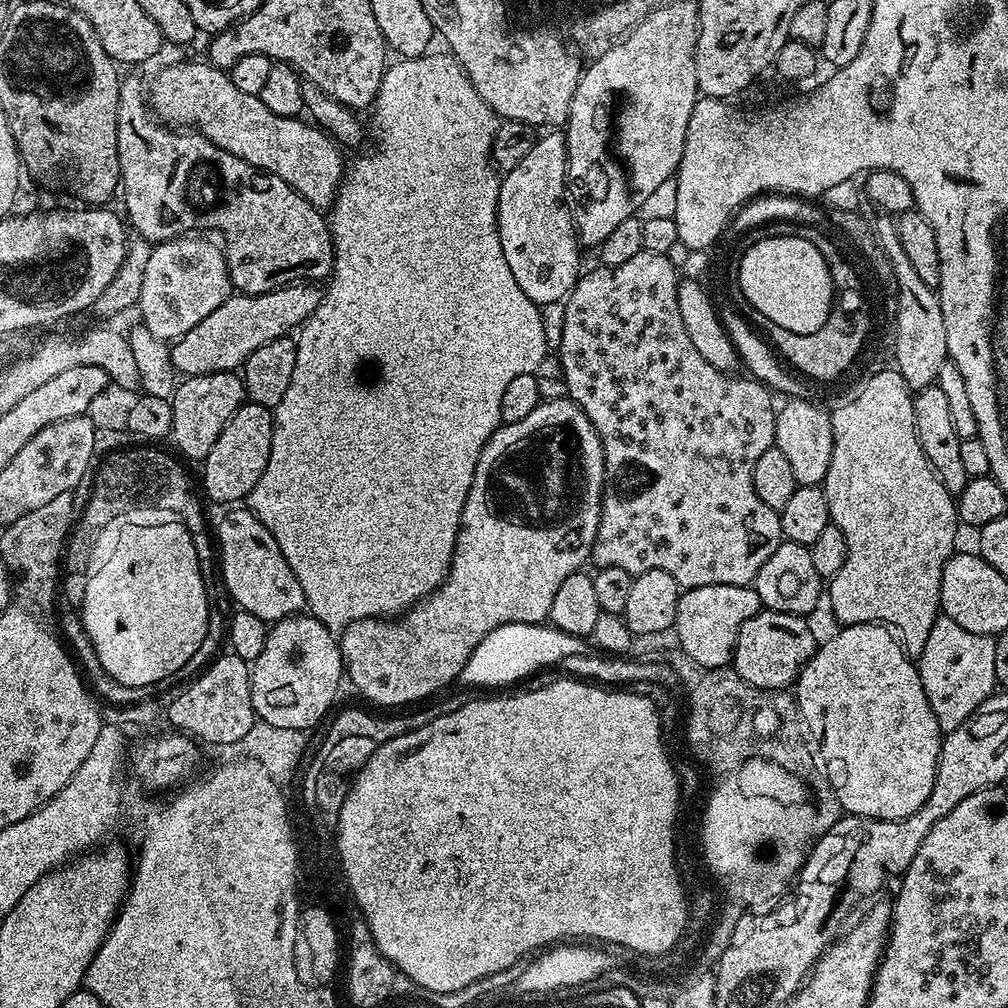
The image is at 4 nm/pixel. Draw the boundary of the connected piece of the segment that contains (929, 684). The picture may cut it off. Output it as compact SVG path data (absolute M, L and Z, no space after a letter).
M941 614L936 617L930 638L926 638L924 653L918 658L918 667L926 698L938 718L941 733L947 734L962 726L962 722L978 710L980 703L993 695L997 687L995 649L993 637L970 634L970 630L962 630L962 626L949 616Z

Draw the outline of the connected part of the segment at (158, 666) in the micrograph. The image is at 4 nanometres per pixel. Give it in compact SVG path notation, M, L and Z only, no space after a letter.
M162 522L154 526L124 526L119 531L120 537L112 553L105 558L104 565L87 577L84 601L79 606L80 617L98 654L98 662L102 662L102 670L106 670L110 678L122 682L122 686L148 690L151 684L160 684L167 676L175 677L176 672L194 657L202 638L206 638L207 590L196 548L188 544L184 528Z

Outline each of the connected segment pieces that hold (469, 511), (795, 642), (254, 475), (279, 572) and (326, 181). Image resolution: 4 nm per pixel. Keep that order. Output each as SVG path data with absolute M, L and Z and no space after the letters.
M567 398L561 400L545 399L526 418L520 422L501 423L486 442L486 446L480 452L478 466L474 470L474 482L470 486L470 494L466 494L466 506L462 510L460 529L456 535L456 545L452 555L452 564L448 567L448 576L435 588L429 596L418 603L413 604L407 612L399 618L373 618L371 620L355 620L349 628L339 633L338 643L340 653L344 659L344 671L347 679L352 679L352 684L372 704L381 704L384 708L396 708L399 704L412 704L415 700L424 700L427 696L435 694L439 688L444 688L448 683L459 677L460 671L466 665L467 659L474 653L475 647L492 630L506 626L510 623L543 625L548 620L550 605L554 603L554 594L558 594L558 586L570 578L570 574L581 571L585 567L590 556L590 546L596 541L595 515L584 517L580 509L580 436L579 432L588 432L590 428L588 419L584 413Z
M761 610L740 627L736 650L732 654L734 671L755 688L788 690L800 677L804 665L816 653L818 639L809 621L789 612Z
M246 402L222 426L222 434L218 434L218 442L210 446L210 454L202 462L204 468L204 492L212 500L224 506L232 506L243 501L258 486L258 478L266 470L270 462L270 446L274 438L272 425L273 409Z
M240 506L225 512L228 513L221 518L214 531L214 540L218 545L219 575L231 603L265 622L297 615L305 607L302 586L294 570L290 570L286 558L282 558L282 550L278 550L274 534L270 534L270 530L266 530L266 526L262 526L260 519L247 507Z
M172 64L160 72L160 77L149 87L146 99L157 120L165 126L183 126L188 130L195 130L205 136L214 146L242 158L246 163L254 165L261 172L269 172L271 176L282 178L306 202L321 210L332 207L336 198L336 191L340 189L340 182L344 179L346 160L340 157L341 145L328 135L323 128L312 122L294 116L279 116L274 114L260 101L259 96L245 94L234 86L231 75L225 69L204 64Z

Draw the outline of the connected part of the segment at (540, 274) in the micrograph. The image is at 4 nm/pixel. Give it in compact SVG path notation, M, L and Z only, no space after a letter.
M548 130L543 133L544 137L537 139L535 143L533 143L532 149L530 150L530 154L526 154L526 158L522 158L522 162L518 162L518 166L514 166L514 170L510 170L509 172L503 173L501 182L500 182L500 193L498 194L498 206L496 207L496 225L498 226L498 234L500 235L500 241L502 242L502 254L506 254L506 266L510 266L510 274L514 274L514 282L518 282L518 290L522 290L522 294L526 296L526 298L535 302L535 304L541 306L547 306L547 304L556 304L559 305L561 301L567 297L568 293L571 292L573 286L576 285L576 281L580 279L582 275L582 267L580 268L580 251L582 251L581 245L578 243L578 237L576 235L576 225L574 223L573 213L570 211L568 213L568 208L564 205L564 184L566 185L566 165L568 162L568 141L566 139L565 133L560 130Z

